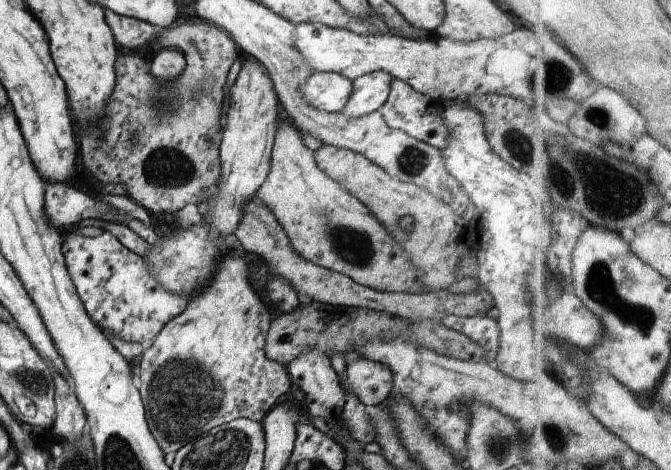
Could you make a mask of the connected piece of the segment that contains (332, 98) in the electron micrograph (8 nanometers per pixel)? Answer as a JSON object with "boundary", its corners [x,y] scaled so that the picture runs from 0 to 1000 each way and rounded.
{"boundary":[[[468,153],[449,183],[455,211],[471,230],[510,238],[525,200],[526,172],[496,153]]]}

